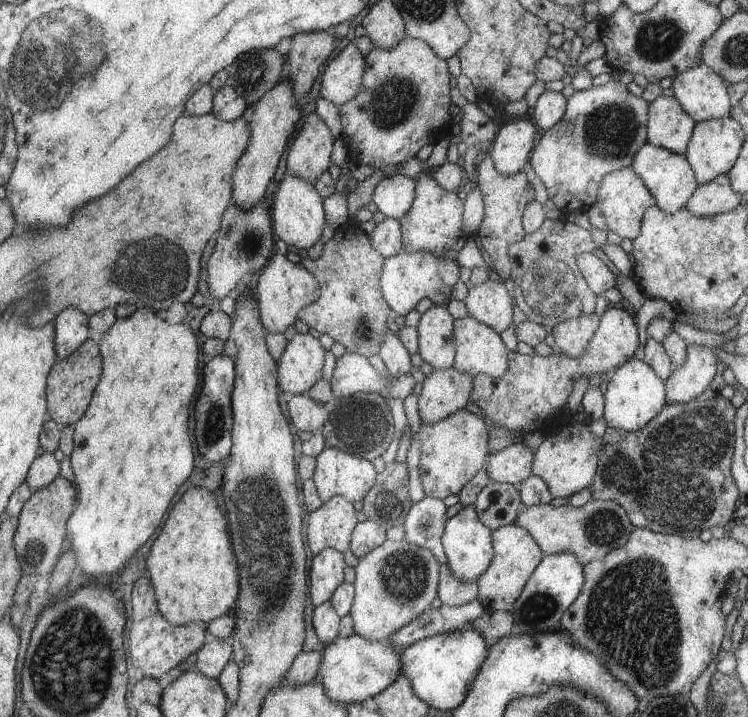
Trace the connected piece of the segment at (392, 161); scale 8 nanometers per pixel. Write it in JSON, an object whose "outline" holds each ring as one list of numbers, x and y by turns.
{"outline":[[405,38,394,50,374,50,365,56,365,76,361,92,352,101,337,106,342,124,341,140,346,145,348,157,352,165,364,164,378,169,380,172,388,165,397,165,416,156,416,152,426,146,434,145,436,140,446,136,448,132,448,108,450,108,450,74,444,59,439,56,429,43,419,38]]}

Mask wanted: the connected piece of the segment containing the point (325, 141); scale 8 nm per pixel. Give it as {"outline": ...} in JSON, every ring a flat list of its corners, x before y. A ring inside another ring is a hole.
{"outline":[[316,112,310,114,290,148,287,174,306,179,306,182,316,182,332,162,332,142,334,138,328,126]]}

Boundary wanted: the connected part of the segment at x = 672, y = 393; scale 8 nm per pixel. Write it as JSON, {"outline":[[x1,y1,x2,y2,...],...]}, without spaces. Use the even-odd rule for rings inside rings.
{"outline":[[688,344,686,352,684,364,664,380,668,404,688,404,700,397,716,376,719,361,708,346]]}

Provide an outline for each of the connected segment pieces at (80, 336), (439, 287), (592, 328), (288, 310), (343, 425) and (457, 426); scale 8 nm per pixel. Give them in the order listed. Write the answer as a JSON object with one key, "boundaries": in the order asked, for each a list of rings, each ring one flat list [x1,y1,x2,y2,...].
{"boundaries":[[[76,308,62,310,62,314,54,318,54,326,57,326,58,358,68,358,88,341,86,320,88,318,84,316,84,312]],[[402,251,391,257,385,257,381,290,393,315,406,316,424,298,430,298,434,305,446,305,458,278,460,278,460,266,455,260,440,258,432,253,408,254]],[[588,314,570,318,560,322,551,330,555,340,555,348,570,358,584,356,593,334,600,328,600,319,597,314]],[[275,252,254,278,251,285,260,307,261,321,265,325,266,334,284,334,290,324,296,322,296,314,300,314,305,306,313,305,321,296,321,286,310,274,303,263,293,263,288,255]],[[375,393,368,397,359,395,359,397,336,398,334,407,331,407,329,411,329,420,322,426,322,436,325,438,326,447,337,448,369,461,373,461,386,452,390,442,396,438,395,433,390,407,385,399]],[[460,409,451,414,448,418,436,422,436,424,424,424,421,422,418,432,418,442,420,442,420,472,425,496,435,499,444,499,450,495,458,494,464,486,484,466,484,458,488,456,488,428,481,415,470,413,468,410]]]}

